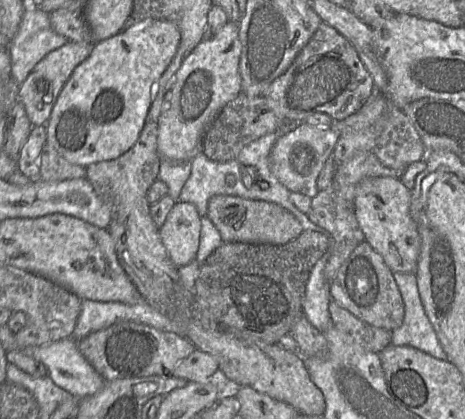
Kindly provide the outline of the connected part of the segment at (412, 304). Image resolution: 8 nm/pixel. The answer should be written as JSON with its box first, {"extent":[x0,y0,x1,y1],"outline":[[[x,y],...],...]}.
{"extent":[392,272,447,360],"outline":[[[393,272],[404,302],[404,319],[400,327],[392,331],[394,346],[410,346],[439,360],[447,360],[437,334],[420,298],[417,277],[414,273]]]}

